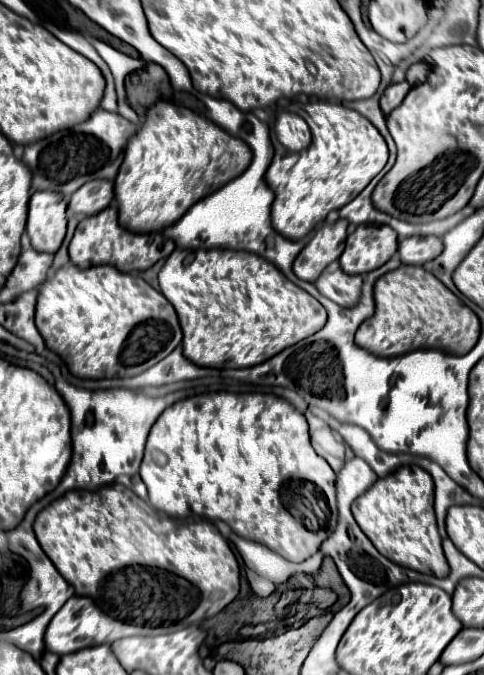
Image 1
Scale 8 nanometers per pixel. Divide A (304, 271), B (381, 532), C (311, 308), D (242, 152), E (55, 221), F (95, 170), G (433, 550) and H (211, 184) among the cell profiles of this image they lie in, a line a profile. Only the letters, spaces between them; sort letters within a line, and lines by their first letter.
A
B G
C
D H
E
F

